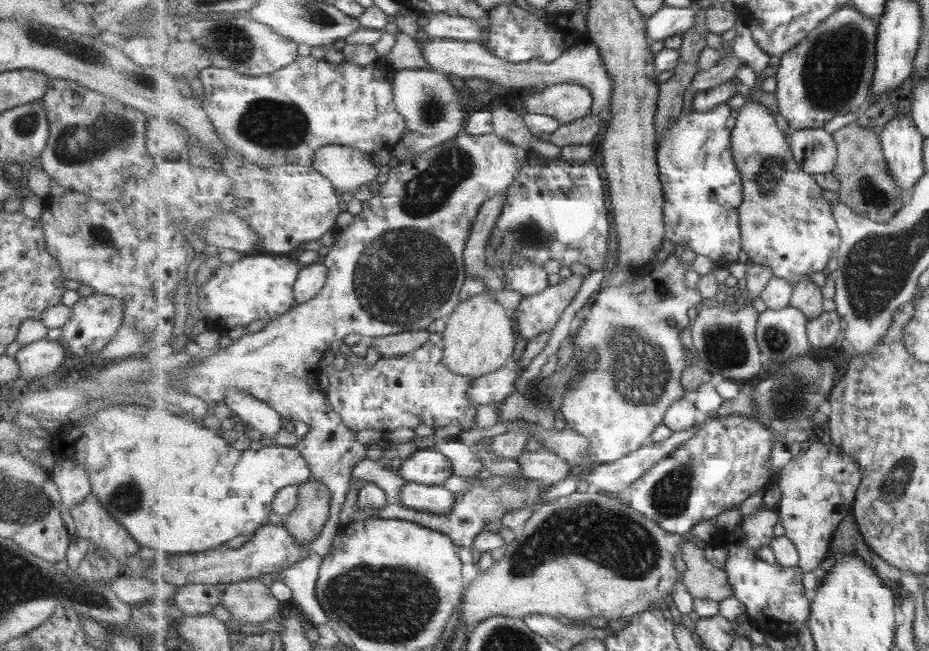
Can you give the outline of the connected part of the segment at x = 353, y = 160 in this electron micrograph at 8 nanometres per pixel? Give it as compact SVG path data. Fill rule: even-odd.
M328 145L315 154L314 168L335 186L340 194L357 194L361 186L377 180L379 164L372 154L341 145Z

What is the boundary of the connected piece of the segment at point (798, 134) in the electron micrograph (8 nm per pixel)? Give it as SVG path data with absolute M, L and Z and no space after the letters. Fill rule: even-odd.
M823 128L795 131L790 138L794 159L810 175L833 173L838 162L834 134Z

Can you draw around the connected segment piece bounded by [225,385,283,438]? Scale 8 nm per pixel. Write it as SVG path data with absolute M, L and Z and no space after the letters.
M233 385L226 391L225 404L241 418L242 424L248 424L269 438L275 438L275 434L283 430L283 417L270 404L257 400L251 394L243 394Z

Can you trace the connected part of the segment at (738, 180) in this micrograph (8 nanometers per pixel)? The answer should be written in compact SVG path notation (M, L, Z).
M725 103L719 104L719 107L710 112L686 111L667 129L667 133L658 139L660 180L666 194L666 240L663 251L651 262L653 269L675 255L679 246L686 246L695 254L704 255L714 262L714 266L737 261L739 252L743 251L740 224L740 208L744 201L743 174L739 173L739 166L734 160L733 129L727 128L727 120L731 120L731 111L731 104Z

